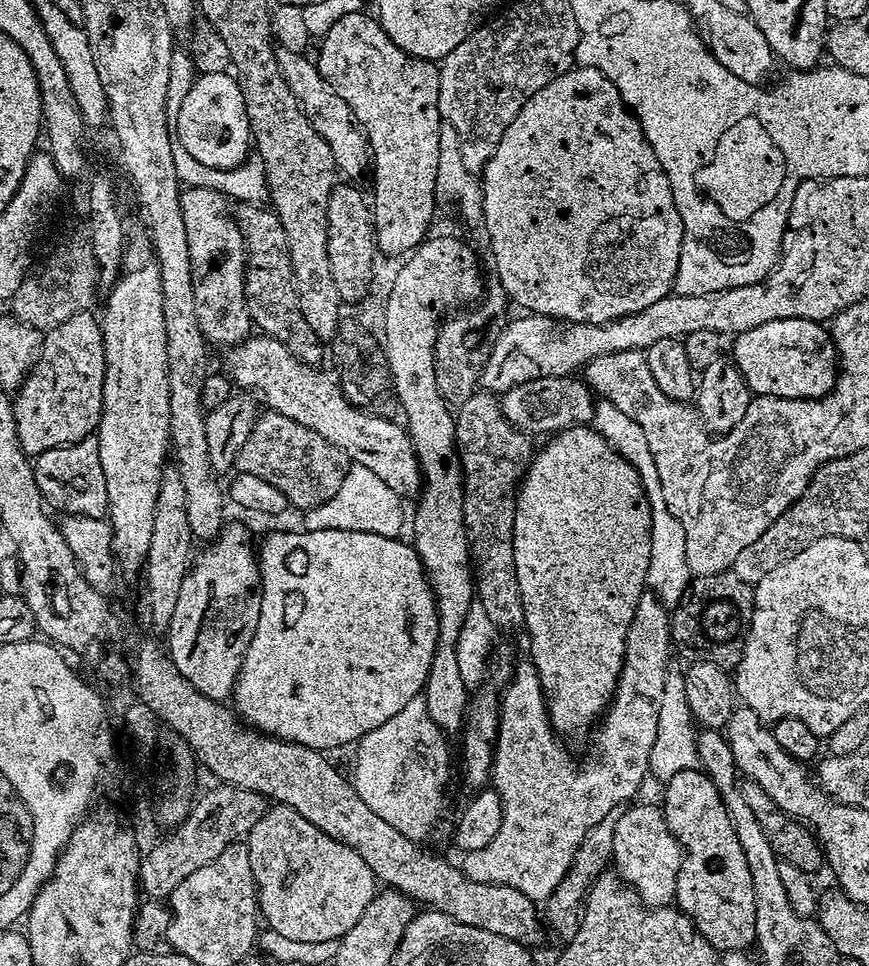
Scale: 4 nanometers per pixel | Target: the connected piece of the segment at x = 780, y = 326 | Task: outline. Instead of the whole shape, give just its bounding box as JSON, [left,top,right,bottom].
[730,318,838,400]

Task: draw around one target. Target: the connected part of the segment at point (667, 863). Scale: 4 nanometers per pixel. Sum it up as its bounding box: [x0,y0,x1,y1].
[610,804,682,908]

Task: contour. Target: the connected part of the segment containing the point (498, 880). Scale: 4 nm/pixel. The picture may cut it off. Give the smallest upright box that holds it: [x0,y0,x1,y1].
[462,590,674,901]

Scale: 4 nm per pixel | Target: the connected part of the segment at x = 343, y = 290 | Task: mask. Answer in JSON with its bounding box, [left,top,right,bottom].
[326,182,376,305]

